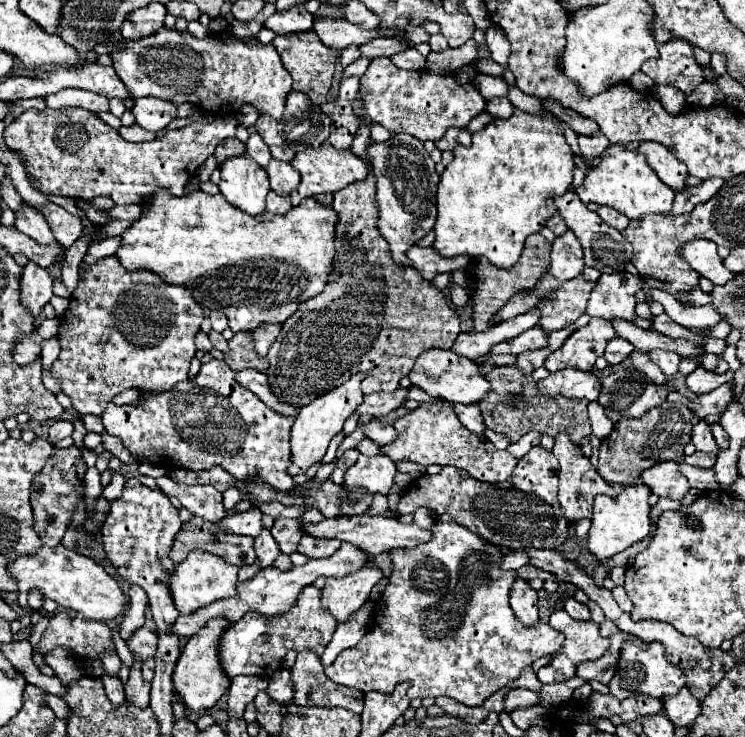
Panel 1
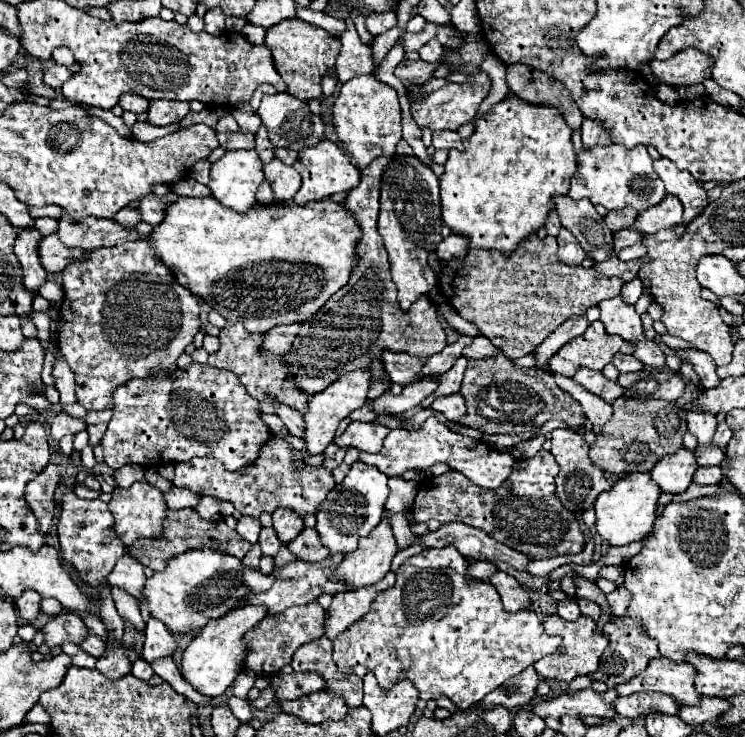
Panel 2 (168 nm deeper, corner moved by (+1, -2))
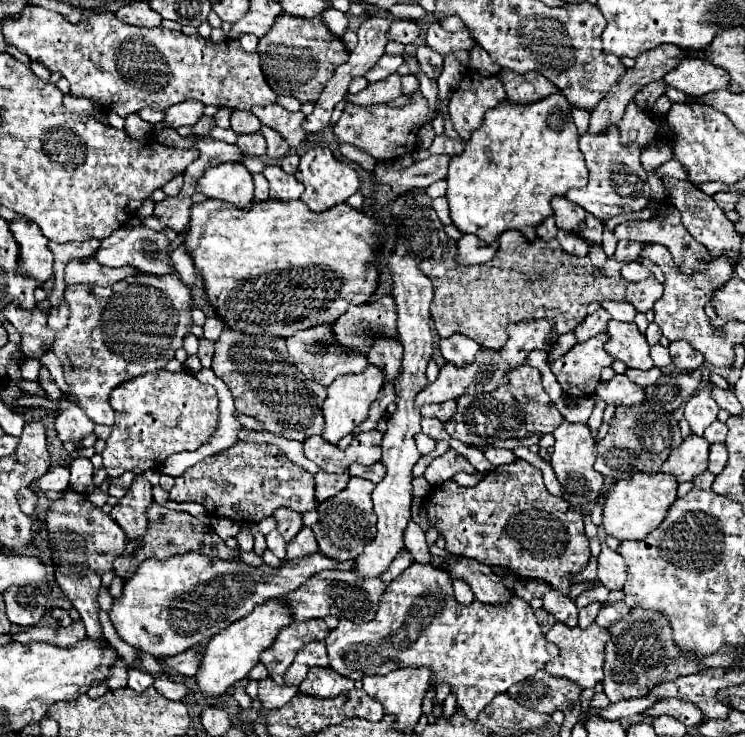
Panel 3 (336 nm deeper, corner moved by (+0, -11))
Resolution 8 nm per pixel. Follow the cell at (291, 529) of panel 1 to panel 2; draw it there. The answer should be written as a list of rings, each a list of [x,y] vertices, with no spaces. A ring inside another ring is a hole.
[[[278,507],[274,513],[274,531],[278,533],[280,541],[286,545],[288,541],[292,541],[302,529],[304,529],[304,523],[302,523],[302,517],[292,513],[292,509],[286,509],[286,507]]]

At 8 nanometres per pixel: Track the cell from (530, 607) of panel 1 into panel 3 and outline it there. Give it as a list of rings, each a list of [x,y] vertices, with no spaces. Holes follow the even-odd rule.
[[[471,558],[461,560],[445,560],[447,572],[453,578],[463,578],[475,592],[475,598],[485,604],[507,604],[513,592],[503,584],[501,576],[497,576],[487,564],[481,564]]]

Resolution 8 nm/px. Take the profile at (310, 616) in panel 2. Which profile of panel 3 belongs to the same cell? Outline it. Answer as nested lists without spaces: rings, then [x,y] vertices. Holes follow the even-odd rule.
[[[321,618],[317,620],[305,620],[305,622],[291,622],[289,626],[285,626],[275,642],[269,646],[269,650],[265,650],[261,654],[261,664],[265,664],[265,668],[269,670],[269,676],[285,676],[285,672],[289,670],[295,654],[299,652],[299,648],[303,648],[309,642],[315,640],[325,640],[329,634],[329,628],[325,626],[325,622]]]

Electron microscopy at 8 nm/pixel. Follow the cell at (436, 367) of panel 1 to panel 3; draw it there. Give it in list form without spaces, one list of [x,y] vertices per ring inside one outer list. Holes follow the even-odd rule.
[[[377,340],[367,354],[369,362],[381,368],[387,382],[397,380],[397,376],[401,374],[401,356],[403,356],[403,348],[401,342],[397,340]]]

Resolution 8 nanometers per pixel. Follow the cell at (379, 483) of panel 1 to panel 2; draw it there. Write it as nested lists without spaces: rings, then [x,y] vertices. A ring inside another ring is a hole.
[[[356,461],[348,471],[346,479],[334,487],[328,497],[320,503],[316,511],[316,531],[320,535],[320,543],[332,553],[350,553],[358,547],[360,537],[368,537],[370,531],[380,523],[380,515],[384,511],[384,503],[388,499],[388,477],[376,467],[370,467],[362,461]]]

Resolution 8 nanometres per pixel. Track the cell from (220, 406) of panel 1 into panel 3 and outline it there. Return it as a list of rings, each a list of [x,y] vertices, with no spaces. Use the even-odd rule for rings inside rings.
[[[161,370],[137,376],[117,386],[109,396],[109,402],[115,410],[115,424],[101,456],[107,474],[113,478],[127,470],[135,474],[155,470],[175,452],[199,450],[211,440],[219,424],[219,400],[215,388],[201,384],[189,372]]]

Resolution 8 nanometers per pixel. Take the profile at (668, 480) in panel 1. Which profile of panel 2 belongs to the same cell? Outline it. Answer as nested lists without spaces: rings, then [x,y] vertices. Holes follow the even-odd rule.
[[[680,447],[676,453],[664,455],[650,473],[664,493],[682,493],[692,483],[692,475],[696,469],[698,463],[694,453],[686,447]]]

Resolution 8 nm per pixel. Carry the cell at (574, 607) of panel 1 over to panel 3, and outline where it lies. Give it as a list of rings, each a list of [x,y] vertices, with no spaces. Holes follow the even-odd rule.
[[[547,590],[543,594],[543,604],[545,604],[545,610],[557,618],[557,622],[567,624],[569,628],[577,626],[577,606],[569,596],[557,590]]]

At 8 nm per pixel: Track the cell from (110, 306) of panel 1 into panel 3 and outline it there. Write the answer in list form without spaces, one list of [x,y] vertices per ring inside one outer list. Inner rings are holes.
[[[173,270],[169,276],[129,276],[129,280],[121,280],[111,288],[99,288],[91,284],[75,284],[65,288],[65,302],[69,306],[69,326],[55,336],[53,352],[63,364],[65,380],[69,384],[71,396],[81,410],[95,422],[113,426],[115,412],[109,404],[109,394],[119,384],[133,380],[135,376],[159,372],[165,368],[169,360],[175,358],[175,352],[183,346],[183,338],[189,334],[193,318],[191,318],[191,290]]]

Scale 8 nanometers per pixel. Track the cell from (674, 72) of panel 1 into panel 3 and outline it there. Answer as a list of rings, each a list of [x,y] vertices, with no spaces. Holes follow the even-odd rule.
[[[685,58],[663,80],[665,80],[665,84],[669,84],[689,96],[703,96],[703,94],[727,88],[729,74],[723,68],[717,68],[707,60]]]

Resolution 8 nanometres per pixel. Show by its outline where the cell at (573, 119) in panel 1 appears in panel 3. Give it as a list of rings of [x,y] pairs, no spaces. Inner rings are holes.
[[[501,70],[497,76],[503,82],[505,92],[507,92],[507,100],[511,104],[535,103],[547,98],[549,94],[559,92],[559,88],[555,88],[545,76],[541,76],[537,72],[519,74],[513,70]]]

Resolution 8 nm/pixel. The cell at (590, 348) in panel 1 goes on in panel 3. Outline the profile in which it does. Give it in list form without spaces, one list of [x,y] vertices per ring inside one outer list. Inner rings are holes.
[[[597,334],[587,342],[575,344],[551,366],[551,372],[557,376],[565,396],[585,398],[593,394],[603,366],[613,364],[613,360],[607,360],[607,352],[603,348],[605,342],[607,334]]]

